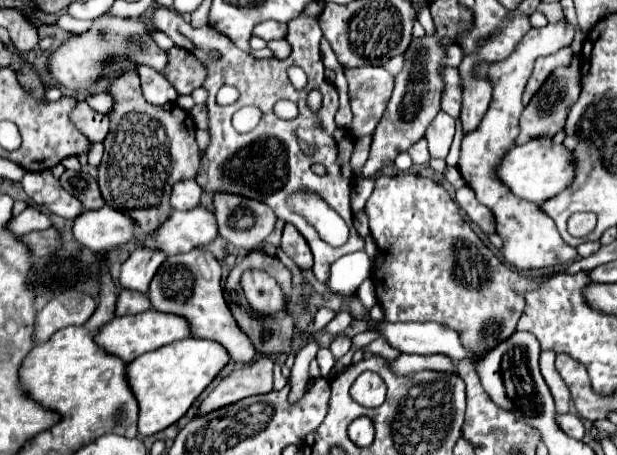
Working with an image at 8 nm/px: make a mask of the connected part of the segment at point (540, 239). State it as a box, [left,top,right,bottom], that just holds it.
[459,21,577,271]

